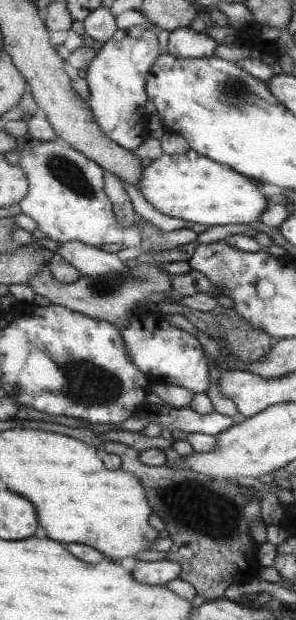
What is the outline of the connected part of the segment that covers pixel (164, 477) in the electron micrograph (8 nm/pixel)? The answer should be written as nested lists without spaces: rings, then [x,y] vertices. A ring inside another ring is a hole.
[[[107,440],[98,444],[95,449],[98,448],[102,448],[106,454],[117,455],[120,458],[119,469],[134,474],[143,483],[147,503],[152,507],[153,514],[162,519],[162,523],[168,529],[168,537],[172,539],[172,545],[166,551],[164,559],[177,563],[180,567],[178,578],[192,584],[195,594],[202,596],[203,601],[218,600],[224,597],[223,593],[226,587],[230,587],[234,583],[242,585],[242,583],[252,582],[252,579],[258,575],[258,569],[260,569],[257,554],[259,544],[252,539],[249,533],[250,524],[261,519],[259,513],[261,501],[254,494],[244,495],[237,484],[231,484],[228,480],[222,478],[216,480],[192,470],[170,468],[167,465],[152,467],[148,464],[143,464],[139,460],[139,453],[136,452],[136,447],[131,448],[120,442]],[[180,543],[192,543],[192,545],[198,547],[191,559],[178,553]]]

